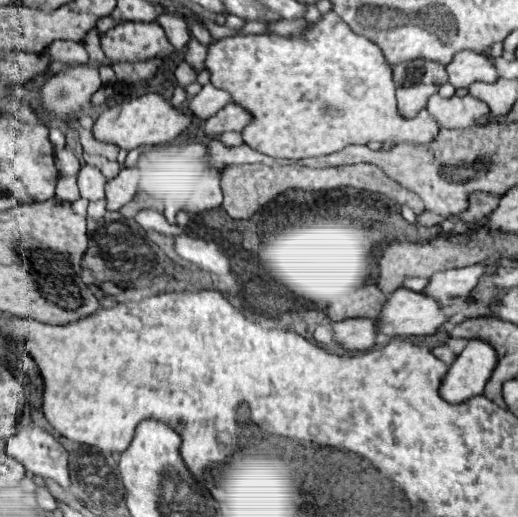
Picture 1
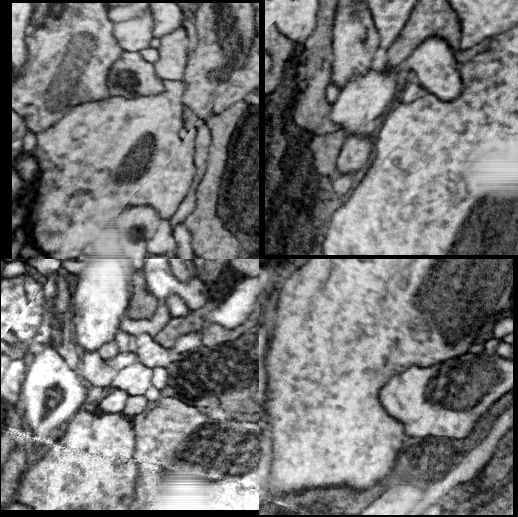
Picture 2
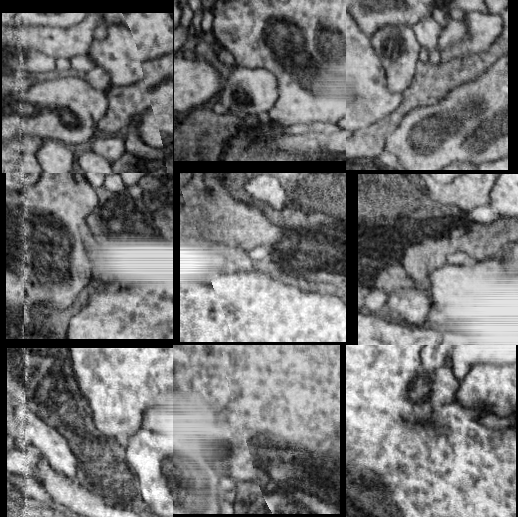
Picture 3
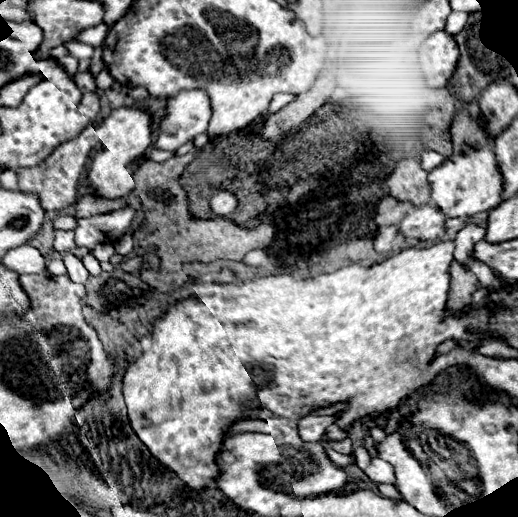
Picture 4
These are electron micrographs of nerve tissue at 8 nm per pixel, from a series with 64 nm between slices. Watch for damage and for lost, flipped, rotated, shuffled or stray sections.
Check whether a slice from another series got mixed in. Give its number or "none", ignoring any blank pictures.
none

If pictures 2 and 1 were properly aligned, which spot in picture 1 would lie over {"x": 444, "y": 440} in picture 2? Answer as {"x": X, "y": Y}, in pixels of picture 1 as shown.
{"x": 120, "y": 489}

